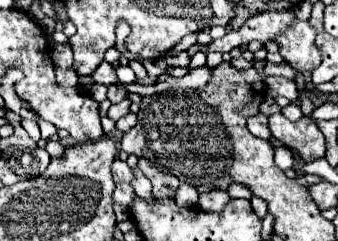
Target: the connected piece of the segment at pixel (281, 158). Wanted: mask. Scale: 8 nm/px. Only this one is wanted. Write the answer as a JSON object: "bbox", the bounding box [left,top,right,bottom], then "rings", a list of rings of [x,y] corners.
{"bbox":[274,145,294,171],"rings":[[[280,145],[280,147],[276,147],[274,149],[274,159],[276,159],[276,165],[282,169],[282,171],[288,171],[288,169],[292,169],[294,167],[294,157],[292,157],[292,153],[290,153],[290,149],[288,147],[284,147],[284,145]]]}

